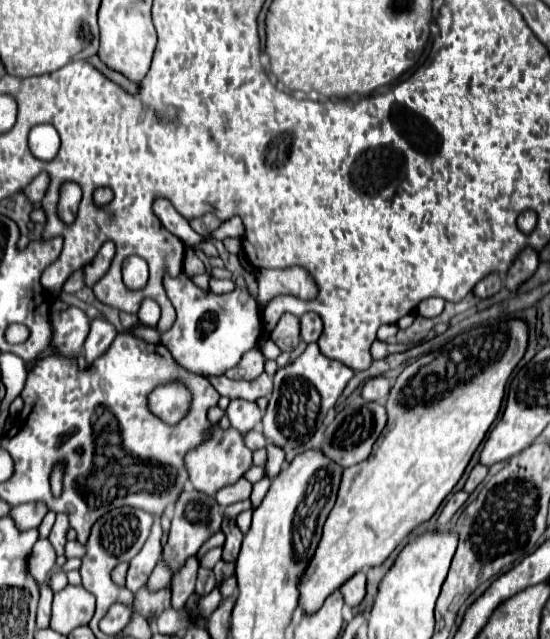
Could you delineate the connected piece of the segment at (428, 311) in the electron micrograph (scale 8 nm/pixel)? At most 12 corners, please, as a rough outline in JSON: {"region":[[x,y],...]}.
{"region":[[424,299],[416,313],[438,317],[444,311],[444,299]]}

